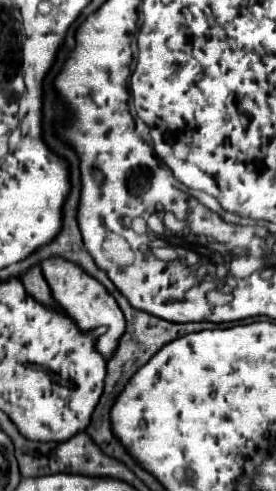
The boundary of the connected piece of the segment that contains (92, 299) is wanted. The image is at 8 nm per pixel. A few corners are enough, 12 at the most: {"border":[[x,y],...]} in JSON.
{"border":[[41,262],[53,300],[105,360],[125,332],[113,296],[81,266]]}

